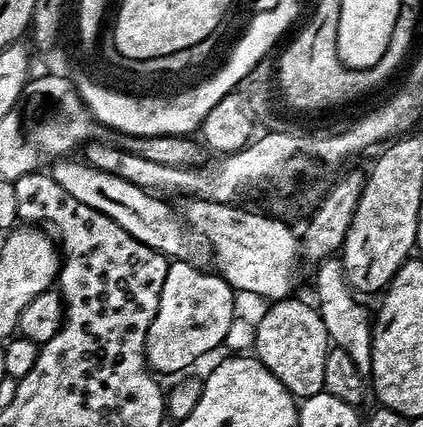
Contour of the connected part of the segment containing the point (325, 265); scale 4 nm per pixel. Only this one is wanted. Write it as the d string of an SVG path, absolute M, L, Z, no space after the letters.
M339 256L324 258L315 266L316 277L316 308L322 317L322 323L326 327L329 340L335 347L341 348L349 353L354 360L354 365L362 373L364 378L372 374L372 317L367 313L365 307L354 298L351 287L345 281L344 266Z

